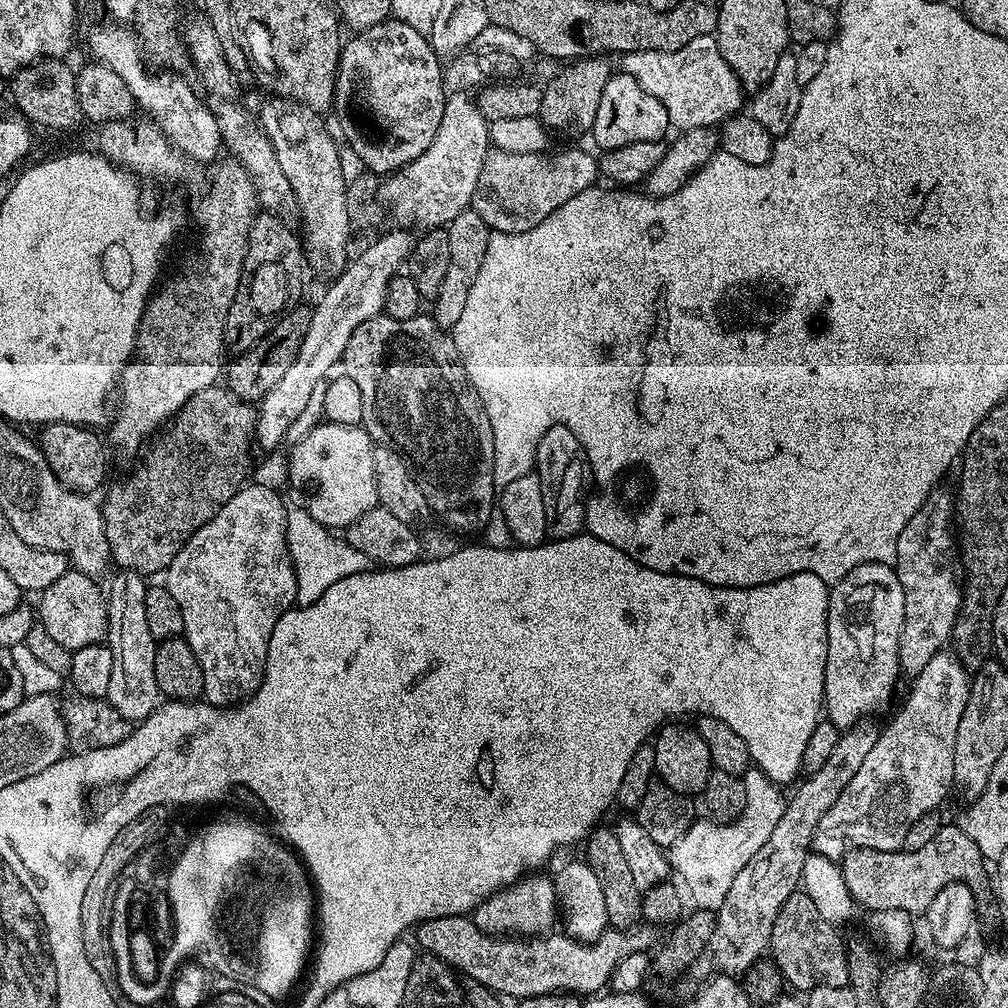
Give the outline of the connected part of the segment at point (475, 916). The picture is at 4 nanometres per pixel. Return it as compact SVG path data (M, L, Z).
M544 874L525 875L515 884L487 896L470 914L474 926L483 932L491 932L493 936L505 935L509 938L531 938L551 933L552 923L558 920L556 885L551 875L540 875Z

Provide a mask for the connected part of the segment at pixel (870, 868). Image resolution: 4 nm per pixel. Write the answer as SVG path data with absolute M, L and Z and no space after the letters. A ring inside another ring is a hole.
M941 826L926 846L918 846L913 852L856 848L846 853L842 861L846 886L859 903L861 900L872 912L902 910L909 914L927 913L930 902L934 902L934 894L938 894L942 886L952 882L979 886L984 880L984 864L986 857L960 826Z

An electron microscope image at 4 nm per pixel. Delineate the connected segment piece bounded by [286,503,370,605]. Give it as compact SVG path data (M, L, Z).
M289 503L287 510L286 542L296 575L297 605L309 604L322 598L322 594L326 594L326 590L330 590L334 582L342 582L342 578L350 578L350 574L369 571L370 562L366 554L362 554L362 550L354 550L354 546L350 546L347 539L340 537L339 540L336 537L339 535L323 528L309 514L307 507L300 505L299 508L298 505Z

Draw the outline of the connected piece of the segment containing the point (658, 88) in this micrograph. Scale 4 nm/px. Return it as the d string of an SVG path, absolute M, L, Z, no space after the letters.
M715 35L694 38L694 42L673 52L625 52L619 60L619 71L630 74L646 94L654 94L666 106L668 123L673 129L720 126L729 116L737 115L743 104L745 107L746 93L726 58L722 58Z

